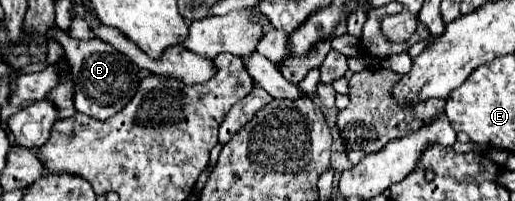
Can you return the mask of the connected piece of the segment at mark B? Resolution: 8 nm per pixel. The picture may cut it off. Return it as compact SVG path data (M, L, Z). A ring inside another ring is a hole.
M51 27L49 35L63 45L65 55L69 59L71 75L75 81L77 111L81 111L89 117L95 117L95 119L107 119L113 113L121 111L133 99L141 79L139 79L139 67L127 55L123 55L113 45L107 45L105 41L99 41L99 39L81 41L81 39L67 37L57 27Z

